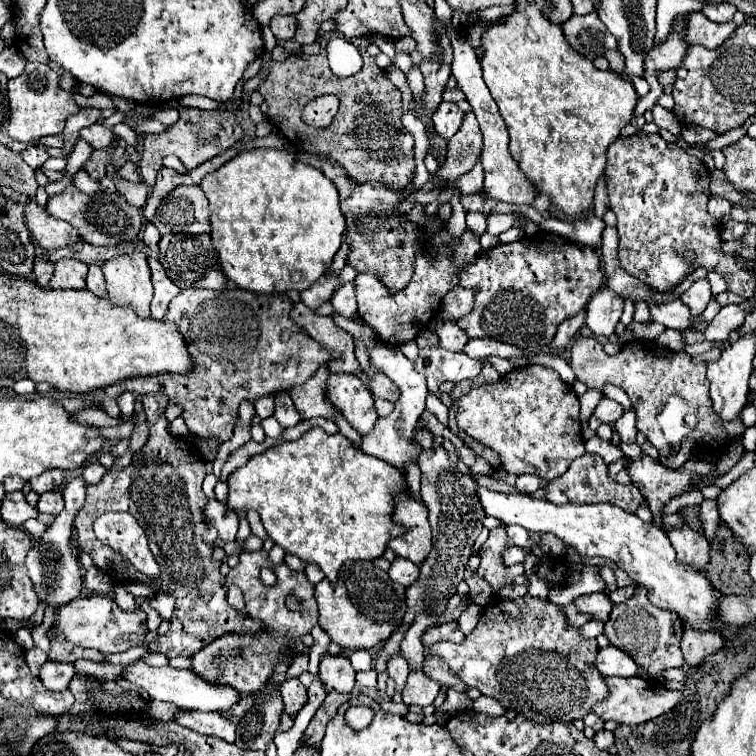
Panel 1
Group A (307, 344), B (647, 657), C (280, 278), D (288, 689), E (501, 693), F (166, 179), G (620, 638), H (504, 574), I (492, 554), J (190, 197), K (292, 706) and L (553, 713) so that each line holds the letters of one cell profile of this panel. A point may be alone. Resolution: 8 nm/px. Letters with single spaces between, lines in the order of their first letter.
A
B G
C
D K
E L
F
H I
J

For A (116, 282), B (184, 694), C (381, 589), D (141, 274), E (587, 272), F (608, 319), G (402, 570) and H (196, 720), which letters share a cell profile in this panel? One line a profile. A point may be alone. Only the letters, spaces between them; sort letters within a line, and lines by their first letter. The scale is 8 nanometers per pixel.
A D
B
C
E
F
G
H

